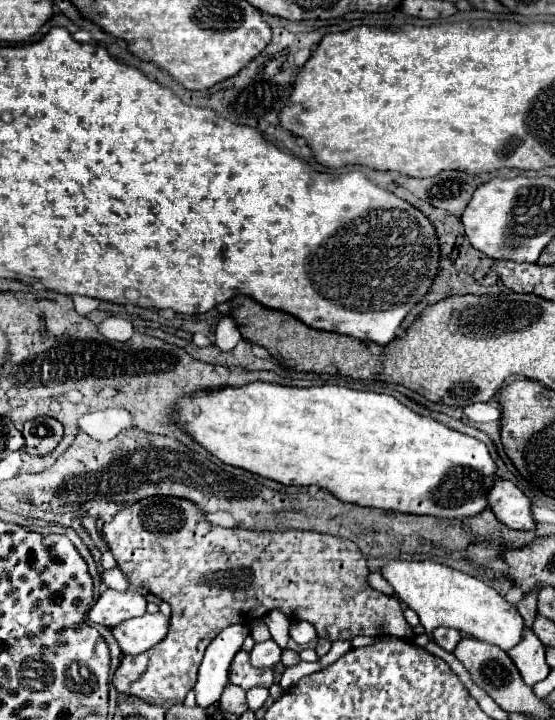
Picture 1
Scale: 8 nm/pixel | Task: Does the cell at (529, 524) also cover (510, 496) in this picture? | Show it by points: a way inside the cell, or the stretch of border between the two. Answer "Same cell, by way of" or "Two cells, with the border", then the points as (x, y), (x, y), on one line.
Same cell, by way of (525, 508)

